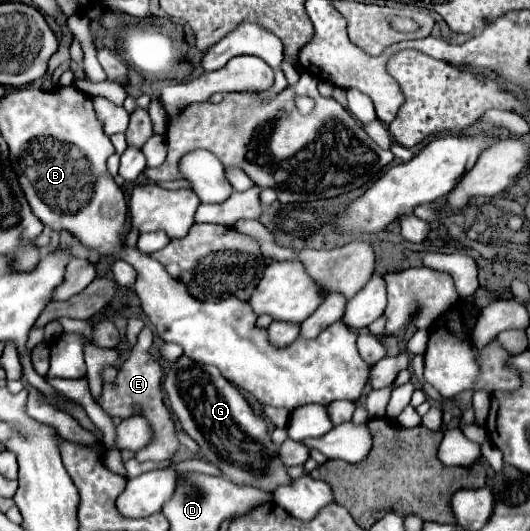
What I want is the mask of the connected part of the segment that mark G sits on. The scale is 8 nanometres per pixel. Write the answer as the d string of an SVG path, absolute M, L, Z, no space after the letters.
M182 355L166 373L164 391L180 427L200 445L202 457L214 463L232 483L250 485L266 493L274 493L278 485L292 483L286 465L280 461L278 445L268 435L264 417L254 413L244 395L214 365L200 365Z

